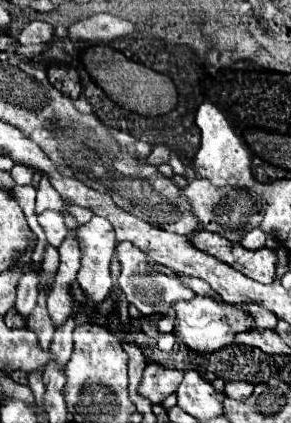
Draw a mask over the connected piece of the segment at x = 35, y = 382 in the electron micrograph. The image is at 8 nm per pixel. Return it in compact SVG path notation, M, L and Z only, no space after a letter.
M30 375L30 389L34 391L34 397L36 397L36 403L38 407L42 407L42 391L44 391L44 385L42 385L42 375Z

